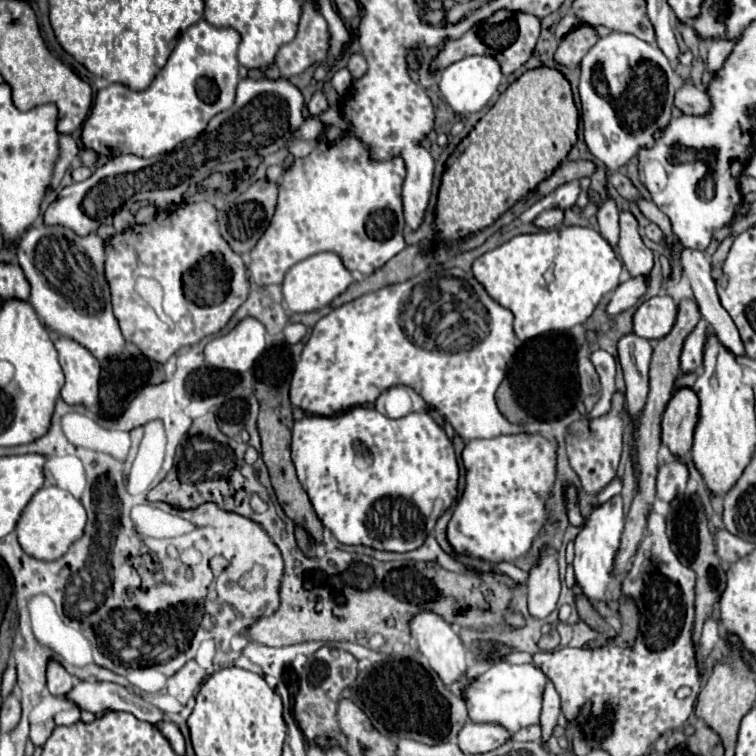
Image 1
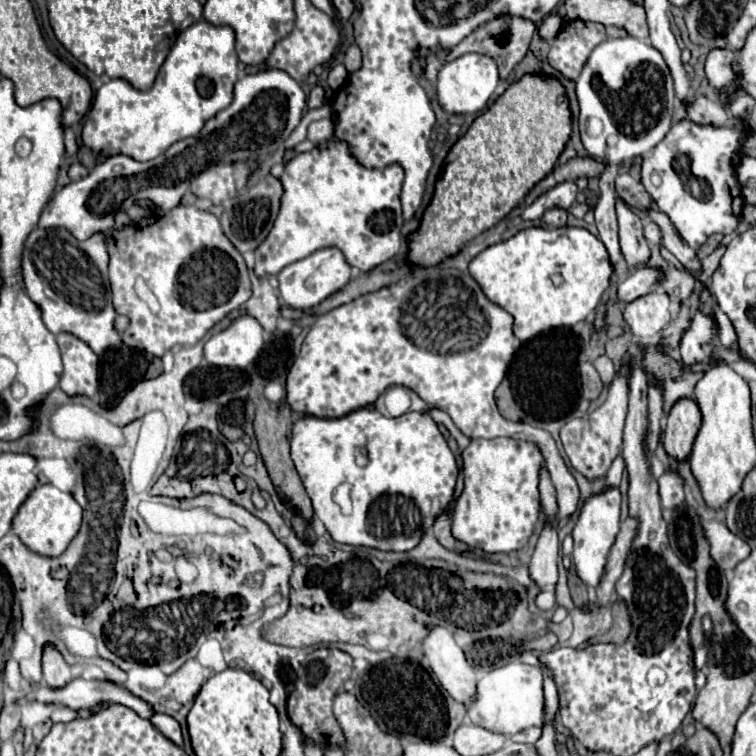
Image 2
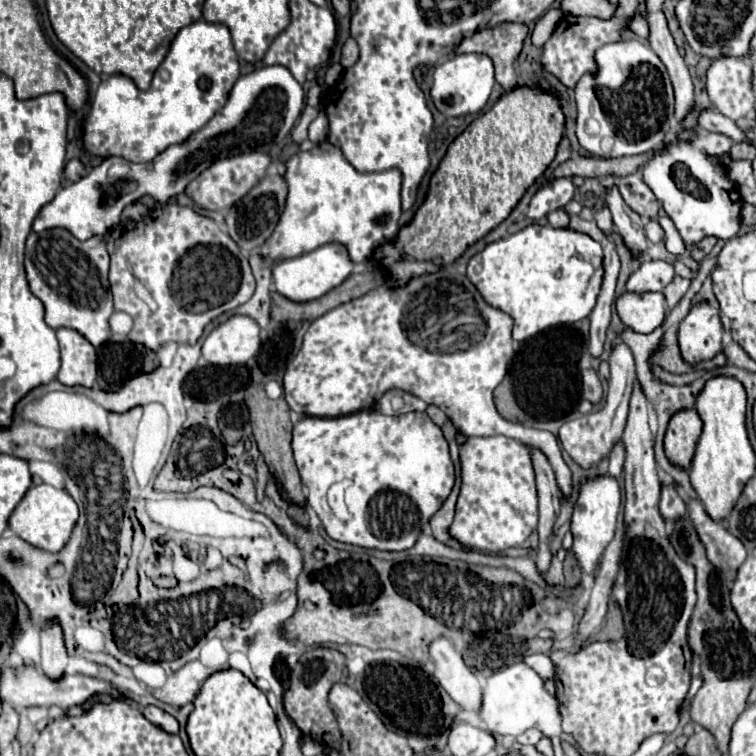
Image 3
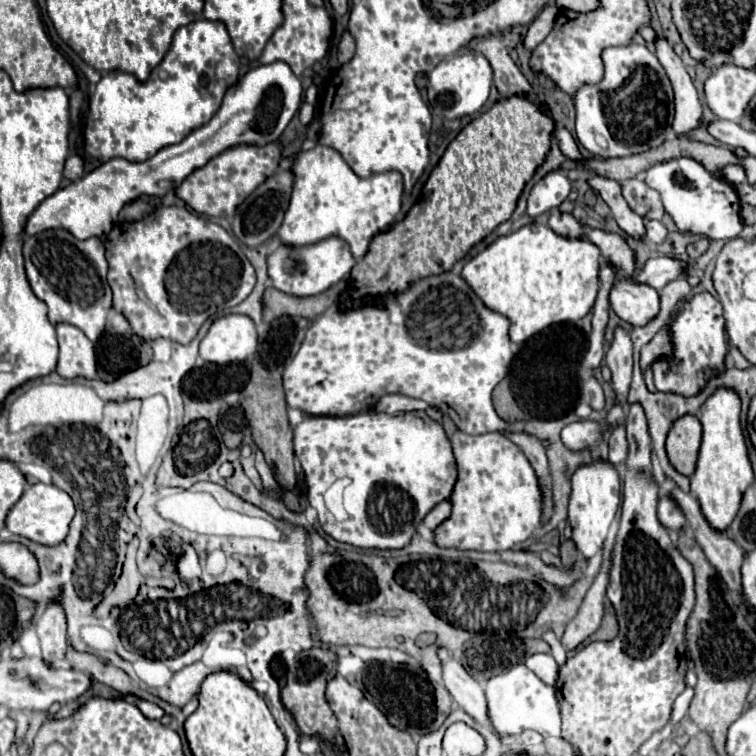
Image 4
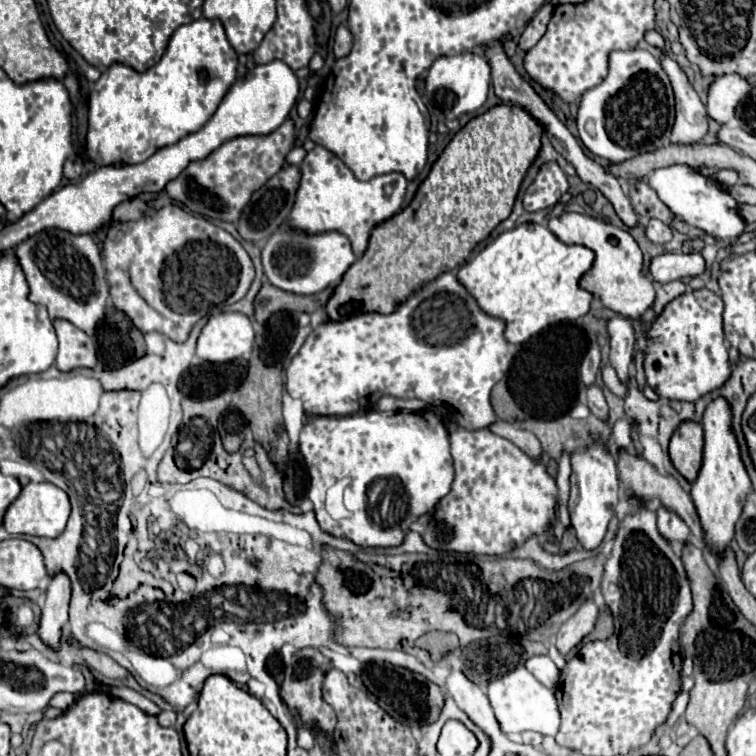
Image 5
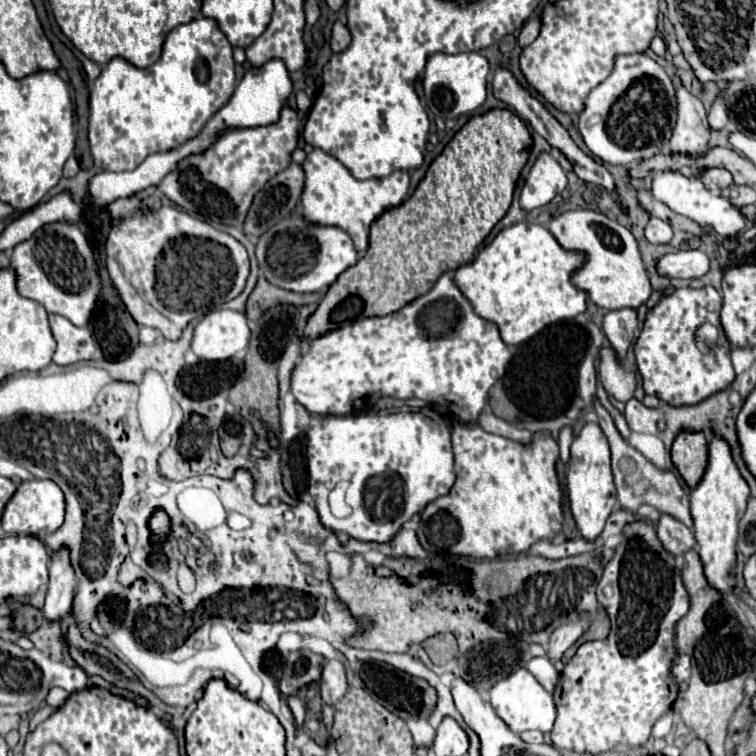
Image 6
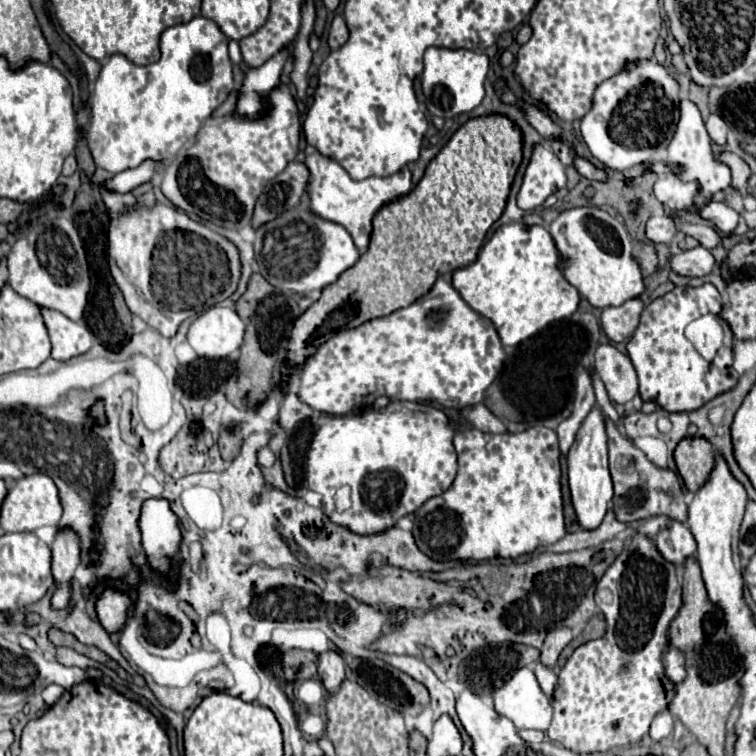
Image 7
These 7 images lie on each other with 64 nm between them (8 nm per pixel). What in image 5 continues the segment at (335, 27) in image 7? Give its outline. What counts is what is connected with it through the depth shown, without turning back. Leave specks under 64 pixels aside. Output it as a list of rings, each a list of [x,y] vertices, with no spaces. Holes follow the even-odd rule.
[[[346,26],[336,28],[336,38],[334,38],[334,54],[336,58],[346,56],[352,50],[352,34]]]

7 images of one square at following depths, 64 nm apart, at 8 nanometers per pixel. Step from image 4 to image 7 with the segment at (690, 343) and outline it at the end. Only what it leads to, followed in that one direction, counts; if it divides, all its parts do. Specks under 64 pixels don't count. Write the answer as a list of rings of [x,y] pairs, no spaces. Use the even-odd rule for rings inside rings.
[[[702,284],[698,288],[676,286],[664,296],[648,302],[634,336],[626,342],[628,356],[640,378],[640,398],[644,402],[656,402],[666,412],[692,412],[736,386],[740,376],[732,370],[732,336],[726,336],[724,346],[710,362],[704,360],[684,336],[688,322],[708,312],[720,314],[722,306],[722,296],[712,284]]]

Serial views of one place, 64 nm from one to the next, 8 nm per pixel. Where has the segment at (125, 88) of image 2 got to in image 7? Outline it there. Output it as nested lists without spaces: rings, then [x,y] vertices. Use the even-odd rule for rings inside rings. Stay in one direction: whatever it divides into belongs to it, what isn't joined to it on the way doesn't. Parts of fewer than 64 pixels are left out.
[[[196,16],[186,24],[170,26],[160,36],[160,60],[148,66],[136,66],[126,60],[122,54],[112,54],[94,84],[94,92],[90,94],[90,130],[86,134],[86,142],[90,154],[98,168],[104,168],[112,174],[130,170],[140,166],[144,160],[168,162],[176,156],[176,152],[192,142],[206,118],[228,98],[234,90],[232,80],[232,62],[228,58],[228,38],[220,32],[220,28],[204,16]]]

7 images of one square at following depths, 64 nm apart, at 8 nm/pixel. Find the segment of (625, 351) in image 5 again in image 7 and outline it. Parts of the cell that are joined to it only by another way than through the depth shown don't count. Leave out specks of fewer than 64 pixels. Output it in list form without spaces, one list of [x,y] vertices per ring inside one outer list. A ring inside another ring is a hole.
[[[636,296],[636,300],[626,300],[620,306],[604,308],[600,316],[600,326],[612,342],[626,342],[634,334],[642,310],[644,300],[640,296]]]

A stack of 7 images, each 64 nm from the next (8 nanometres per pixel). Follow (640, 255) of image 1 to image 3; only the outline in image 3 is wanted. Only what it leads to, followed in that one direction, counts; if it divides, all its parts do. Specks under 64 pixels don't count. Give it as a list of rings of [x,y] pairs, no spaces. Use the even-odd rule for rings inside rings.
[[[616,184],[606,188],[604,194],[606,194],[606,204],[610,208],[610,214],[612,214],[612,222],[614,222],[616,230],[622,234],[624,242],[628,244],[628,248],[634,254],[644,252],[646,250],[646,236],[644,236],[642,218],[636,212],[632,212],[628,208],[628,204],[624,204]]]

